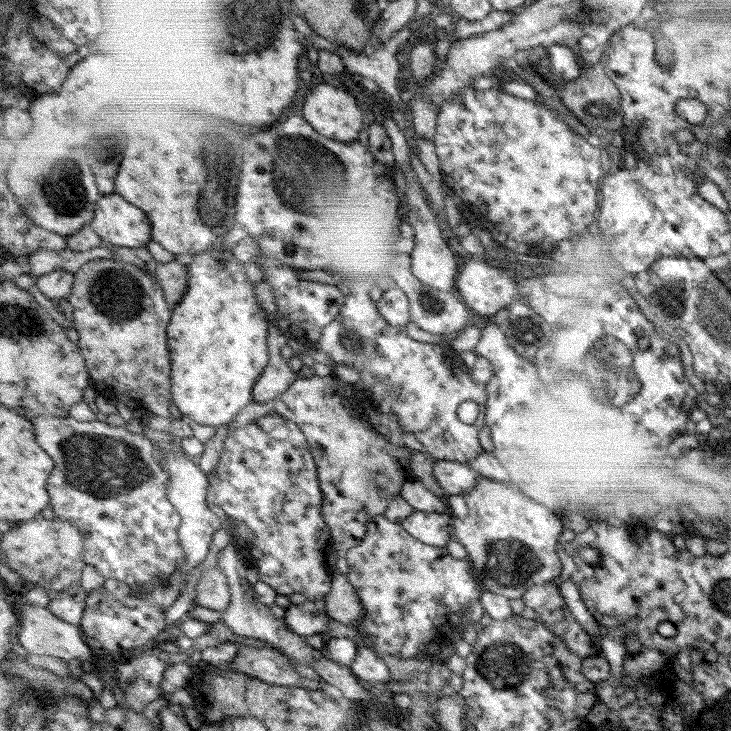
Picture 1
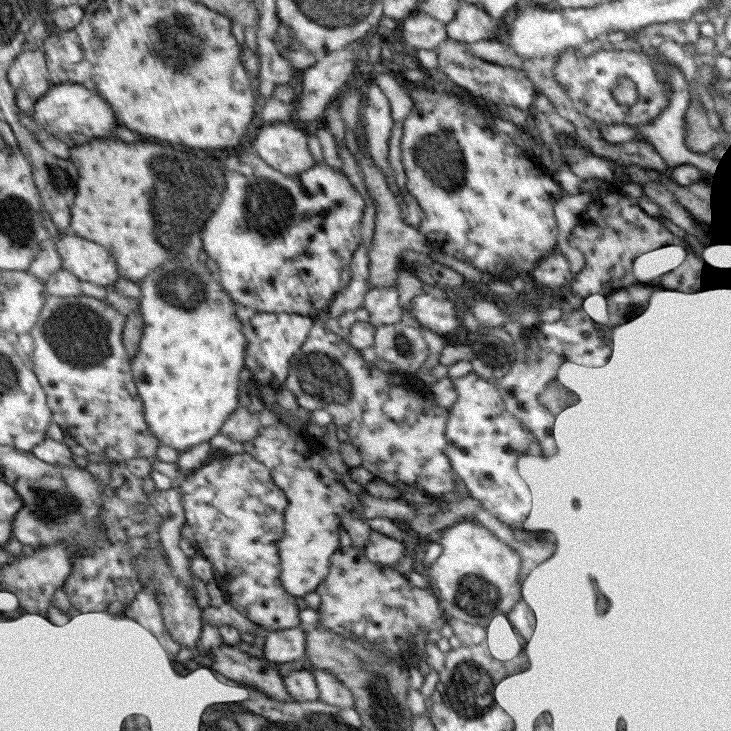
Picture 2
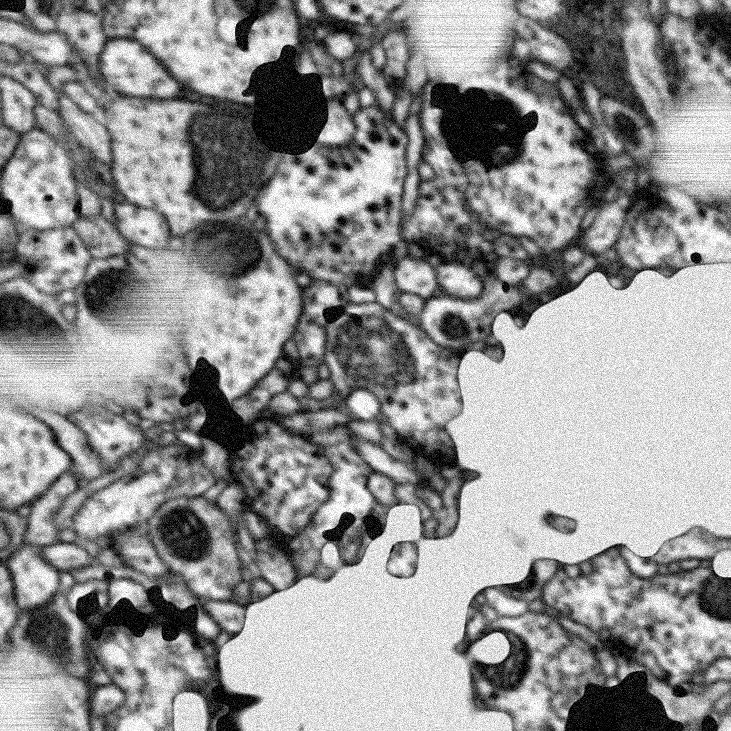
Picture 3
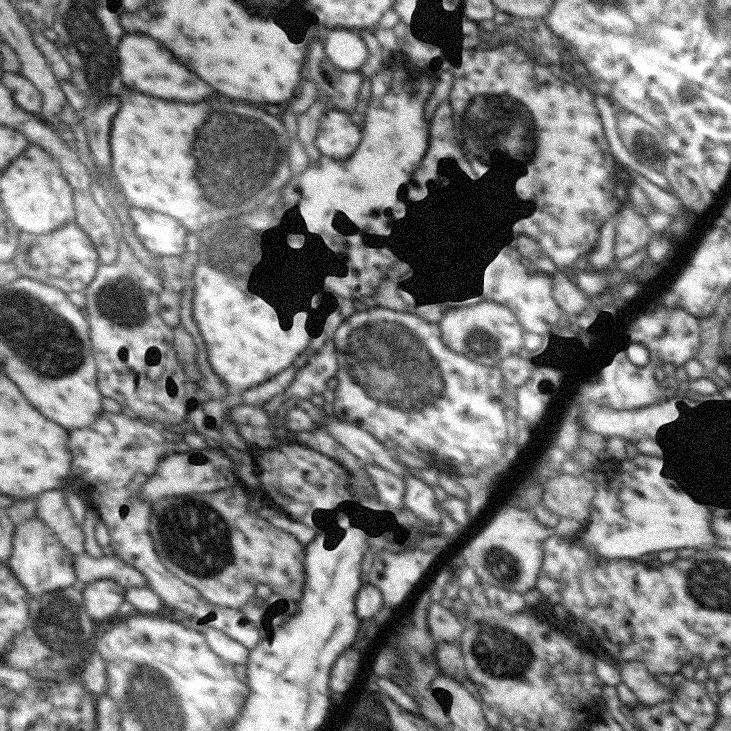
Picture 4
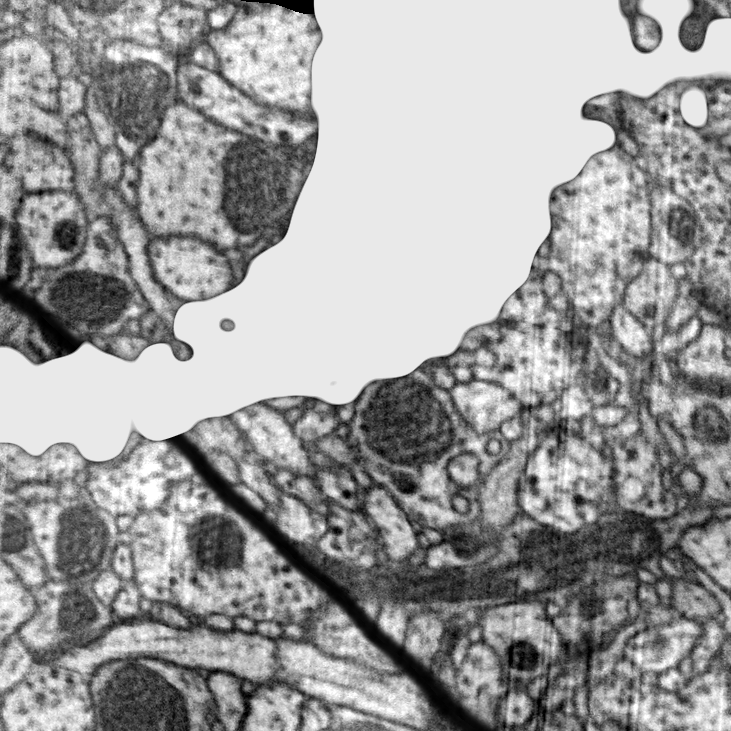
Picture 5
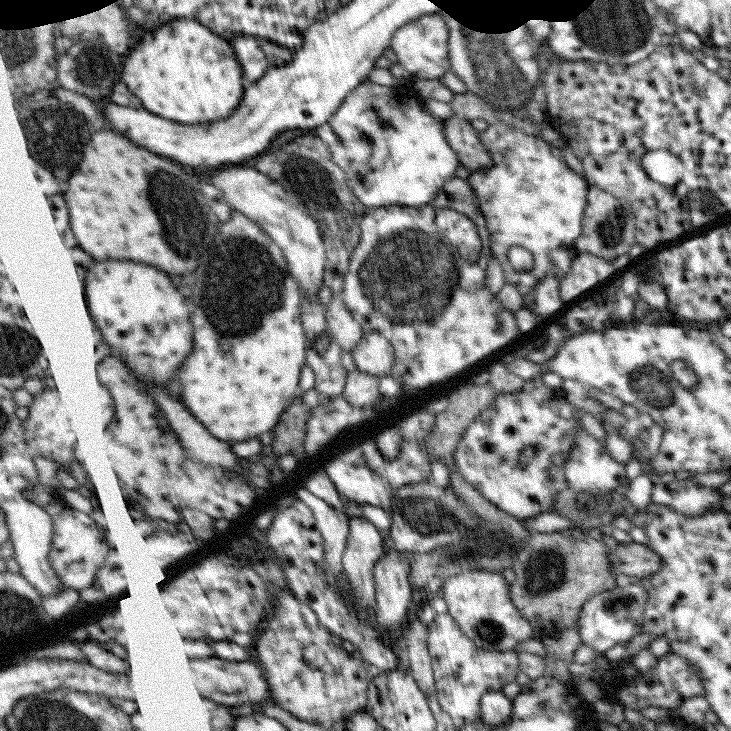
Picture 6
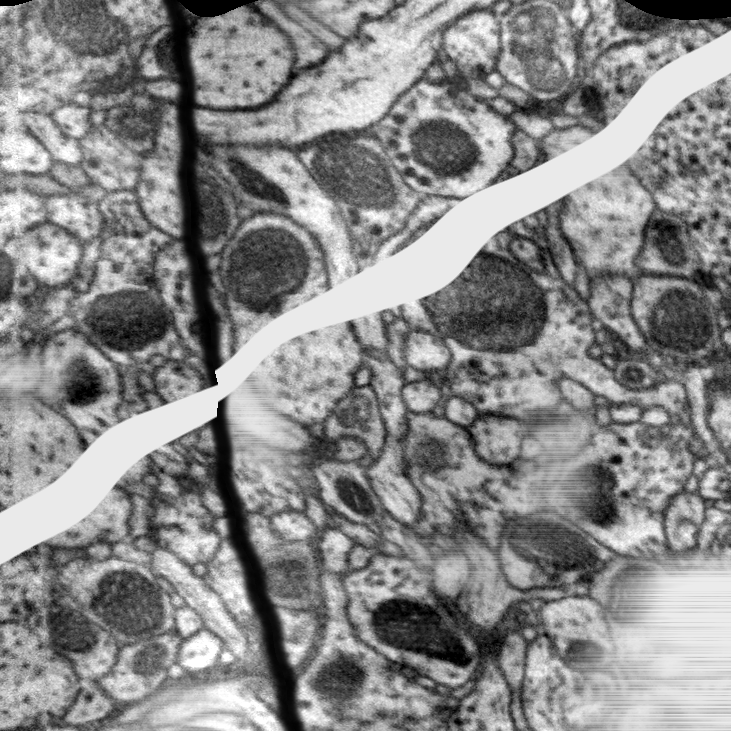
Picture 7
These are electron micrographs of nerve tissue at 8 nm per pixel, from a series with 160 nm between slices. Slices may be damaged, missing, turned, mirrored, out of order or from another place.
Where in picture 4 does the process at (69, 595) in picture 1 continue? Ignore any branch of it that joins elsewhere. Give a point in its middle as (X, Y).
(102, 599)

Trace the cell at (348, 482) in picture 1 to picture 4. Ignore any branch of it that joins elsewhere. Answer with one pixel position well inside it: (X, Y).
(292, 696)

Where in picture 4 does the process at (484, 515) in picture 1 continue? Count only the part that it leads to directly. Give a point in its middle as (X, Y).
(503, 545)

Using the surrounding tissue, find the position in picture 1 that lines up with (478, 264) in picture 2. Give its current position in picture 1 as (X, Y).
(519, 235)

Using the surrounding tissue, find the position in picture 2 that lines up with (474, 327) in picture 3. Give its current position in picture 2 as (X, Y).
(435, 357)

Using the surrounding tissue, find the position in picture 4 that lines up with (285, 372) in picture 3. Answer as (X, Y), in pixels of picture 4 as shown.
(293, 377)

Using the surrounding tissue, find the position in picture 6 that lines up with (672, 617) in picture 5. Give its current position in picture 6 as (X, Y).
(636, 581)

